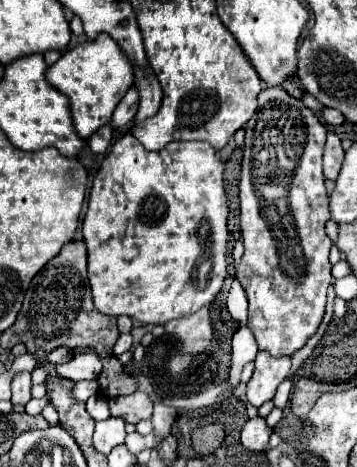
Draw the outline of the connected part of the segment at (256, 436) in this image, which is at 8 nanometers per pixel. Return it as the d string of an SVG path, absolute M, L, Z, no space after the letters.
M254 417L250 419L244 429L242 429L242 445L248 451L266 451L268 449L268 441L270 441L272 429L268 427L264 417Z

